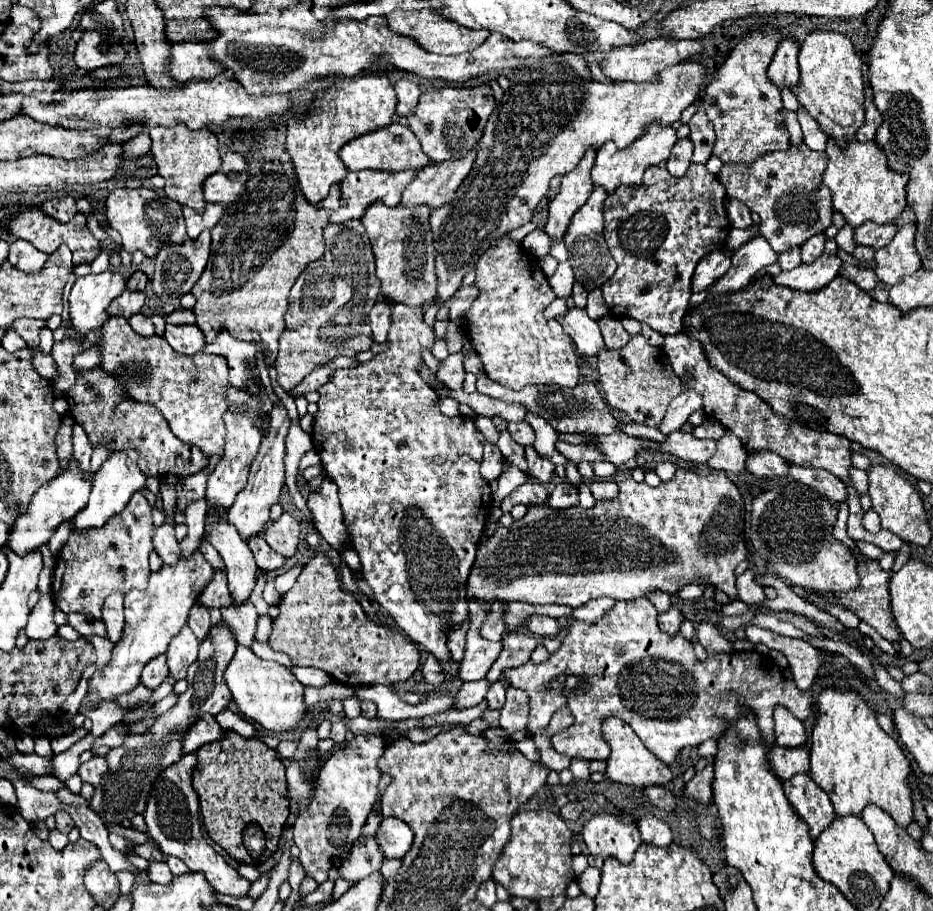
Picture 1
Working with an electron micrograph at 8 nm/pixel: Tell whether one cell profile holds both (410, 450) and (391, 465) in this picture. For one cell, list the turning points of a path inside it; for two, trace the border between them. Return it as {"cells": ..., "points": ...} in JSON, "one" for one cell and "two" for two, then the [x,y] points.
{"cells":"one","points":[[398,456]]}

